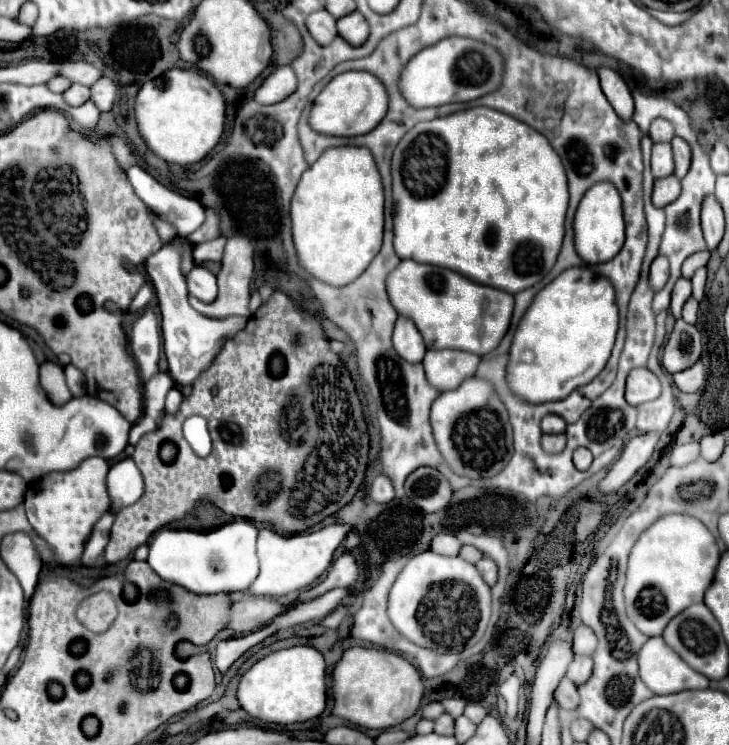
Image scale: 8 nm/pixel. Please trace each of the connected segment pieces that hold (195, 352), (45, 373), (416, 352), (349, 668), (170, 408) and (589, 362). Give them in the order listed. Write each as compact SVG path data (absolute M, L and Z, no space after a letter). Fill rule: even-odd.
M164 245L158 253L154 253L146 261L146 273L152 279L158 295L158 305L162 313L162 333L164 333L164 351L170 365L170 375L178 385L192 385L214 361L224 341L246 327L246 317L226 317L226 319L210 319L198 313L188 303L188 287L180 269L182 253Z
M46 361L40 365L40 385L54 405L64 405L72 399L64 377L64 367L60 367L58 363Z
M398 317L394 335L392 335L392 343L394 343L394 349L398 351L398 355L402 355L402 359L406 359L410 363L420 363L426 355L424 339L422 339L420 331L416 329L414 321L408 317Z
M374 647L346 649L332 673L332 679L332 713L364 729L388 729L400 725L418 711L424 697L420 671L404 657Z
M172 389L170 395L168 395L168 399L166 399L166 413L178 413L182 399L184 399L182 393L178 389Z
M570 267L562 271L550 285L546 285L522 317L508 363L508 383L512 391L524 401L546 403L566 399L574 389L590 383L608 363L618 333L618 305L612 283L604 275L596 275L590 267Z

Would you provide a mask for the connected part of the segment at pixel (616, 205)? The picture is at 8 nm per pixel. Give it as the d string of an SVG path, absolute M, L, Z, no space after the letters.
M596 183L594 187L590 187L586 191L586 195L582 197L578 211L576 211L576 219L574 219L574 243L576 243L576 251L578 255L584 259L584 263L588 265L596 265L596 263L604 263L610 261L614 255L618 255L618 251L624 245L624 215L622 215L622 199L620 193L616 191L616 187L612 183Z

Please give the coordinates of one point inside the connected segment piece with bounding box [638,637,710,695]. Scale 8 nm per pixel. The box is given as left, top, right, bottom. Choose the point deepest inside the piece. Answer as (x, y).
(662, 670)

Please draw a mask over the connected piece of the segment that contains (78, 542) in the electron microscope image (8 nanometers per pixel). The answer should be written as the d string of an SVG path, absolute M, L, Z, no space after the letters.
M90 457L80 463L74 471L50 473L38 483L32 483L26 491L26 515L32 528L40 537L46 537L54 551L58 565L74 565L84 553L86 539L96 521L110 511L110 497L106 491L106 475L110 463L102 457Z

